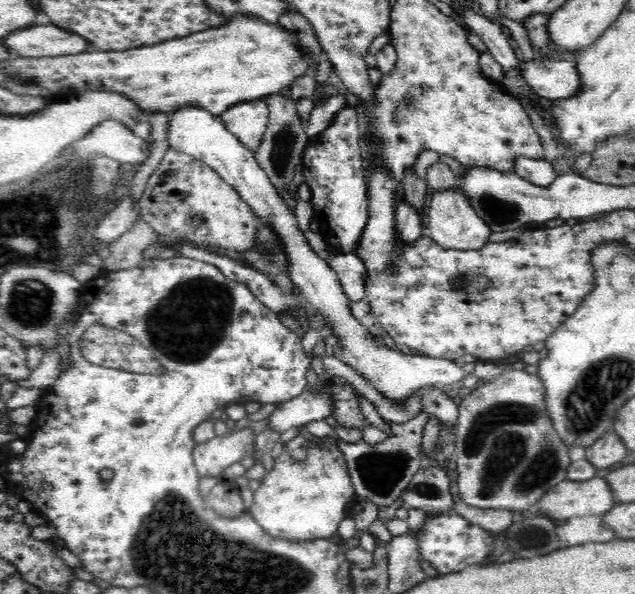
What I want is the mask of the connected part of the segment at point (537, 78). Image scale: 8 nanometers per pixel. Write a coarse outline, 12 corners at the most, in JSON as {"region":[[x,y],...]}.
{"region":[[573,60],[520,61],[520,77],[539,97],[573,96],[581,86]]}

